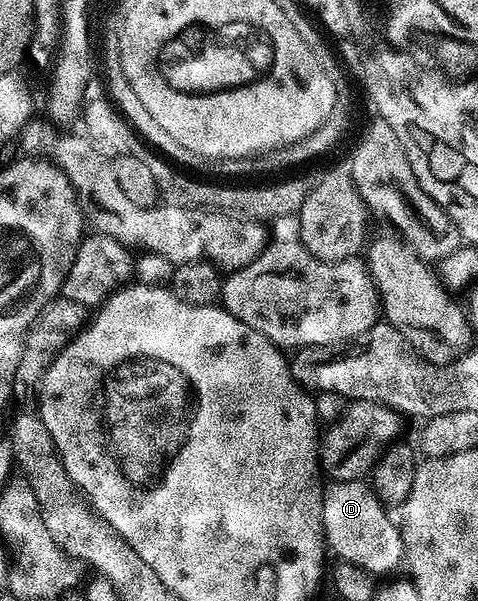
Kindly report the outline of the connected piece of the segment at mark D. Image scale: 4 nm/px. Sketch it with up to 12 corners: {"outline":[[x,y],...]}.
{"outline":[[364,480],[321,494],[328,552],[380,575],[405,556],[398,522]]}

